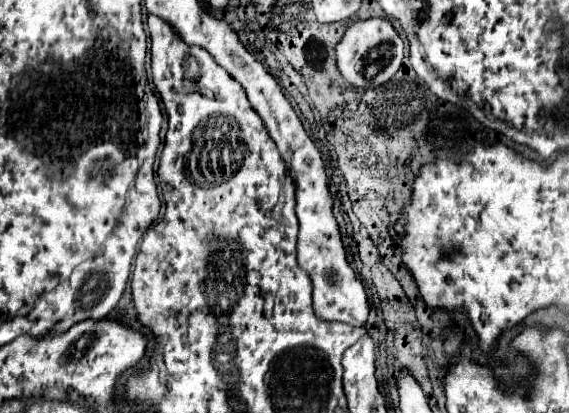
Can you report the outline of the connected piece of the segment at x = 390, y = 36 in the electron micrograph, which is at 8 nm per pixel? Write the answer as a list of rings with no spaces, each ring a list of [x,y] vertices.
[[[367,19],[353,23],[337,45],[337,67],[341,75],[359,89],[375,89],[387,83],[403,63],[403,41],[387,19]]]

